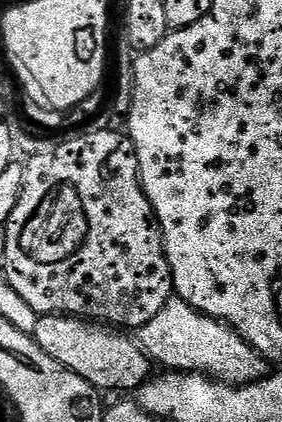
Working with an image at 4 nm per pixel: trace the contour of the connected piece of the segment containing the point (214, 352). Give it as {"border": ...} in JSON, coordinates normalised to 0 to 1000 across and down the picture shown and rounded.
{"border":[[[613,706],[532,754],[532,763],[489,780],[489,813],[511,827],[528,855],[553,853],[582,877],[645,882],[720,882],[755,900],[787,900],[798,910],[848,915],[940,889],[940,846],[904,834],[865,803],[809,775],[787,758],[691,739],[681,727],[635,706]]]}

